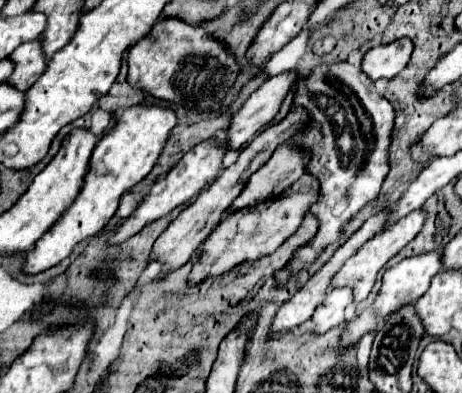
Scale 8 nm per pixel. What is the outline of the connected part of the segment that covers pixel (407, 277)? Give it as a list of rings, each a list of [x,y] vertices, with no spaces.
[[[433,252],[433,254],[419,254],[419,256],[413,256],[413,258],[405,258],[401,260],[399,264],[395,264],[393,268],[389,268],[385,274],[383,274],[383,284],[381,284],[381,290],[375,298],[375,302],[365,308],[355,320],[351,320],[345,330],[341,332],[341,340],[339,340],[339,348],[345,350],[345,348],[353,348],[365,334],[369,332],[377,332],[379,328],[379,322],[385,320],[389,314],[401,310],[403,306],[411,304],[411,302],[417,302],[425,290],[429,288],[431,284],[431,278],[441,270],[441,252]]]

